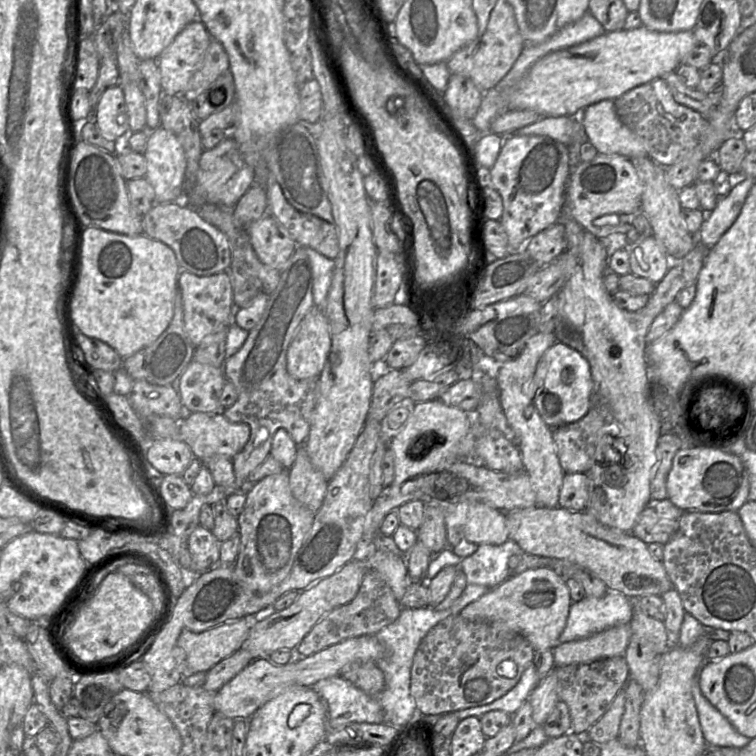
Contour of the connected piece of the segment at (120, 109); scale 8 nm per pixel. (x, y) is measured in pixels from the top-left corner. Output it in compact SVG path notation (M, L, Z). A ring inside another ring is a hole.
M120 84L102 94L93 112L93 121L108 138L124 141L130 133L124 92Z

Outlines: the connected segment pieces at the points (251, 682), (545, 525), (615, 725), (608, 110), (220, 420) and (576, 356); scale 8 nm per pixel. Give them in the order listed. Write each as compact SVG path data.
M363 635L344 640L313 655L295 658L283 666L272 663L269 657L255 659L215 693L215 712L234 720L249 719L260 707L289 687L312 687L322 679L341 675L342 668L352 661L376 663L385 653L385 646L375 635Z
M534 506L506 512L506 521L509 538L524 552L585 567L594 572L609 591L619 591L627 597L644 597L662 596L675 588L663 562L652 557L645 542L631 533L603 525L587 511Z
M625 687L618 692L605 714L588 729L585 737L598 745L618 738L624 709Z
M606 99L586 107L580 114L587 140L603 154L619 154L628 159L648 156L644 141L628 128L619 118L614 100Z
M186 412L179 421L179 437L191 449L194 457L205 461L213 455L233 458L250 437L246 423L232 422L223 412Z
M559 341L544 352L542 359L547 364L547 372L534 399L542 420L551 429L580 420L591 407L593 390L593 380L587 359L577 350Z

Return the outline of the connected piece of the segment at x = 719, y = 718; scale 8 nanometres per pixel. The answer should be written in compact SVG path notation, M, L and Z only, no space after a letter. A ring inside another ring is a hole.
M701 671L694 679L692 693L706 743L720 747L743 748L751 739L740 734L729 720L703 695L699 683L700 673Z

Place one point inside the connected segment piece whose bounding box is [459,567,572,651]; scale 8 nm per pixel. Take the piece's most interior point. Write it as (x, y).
(535, 603)

